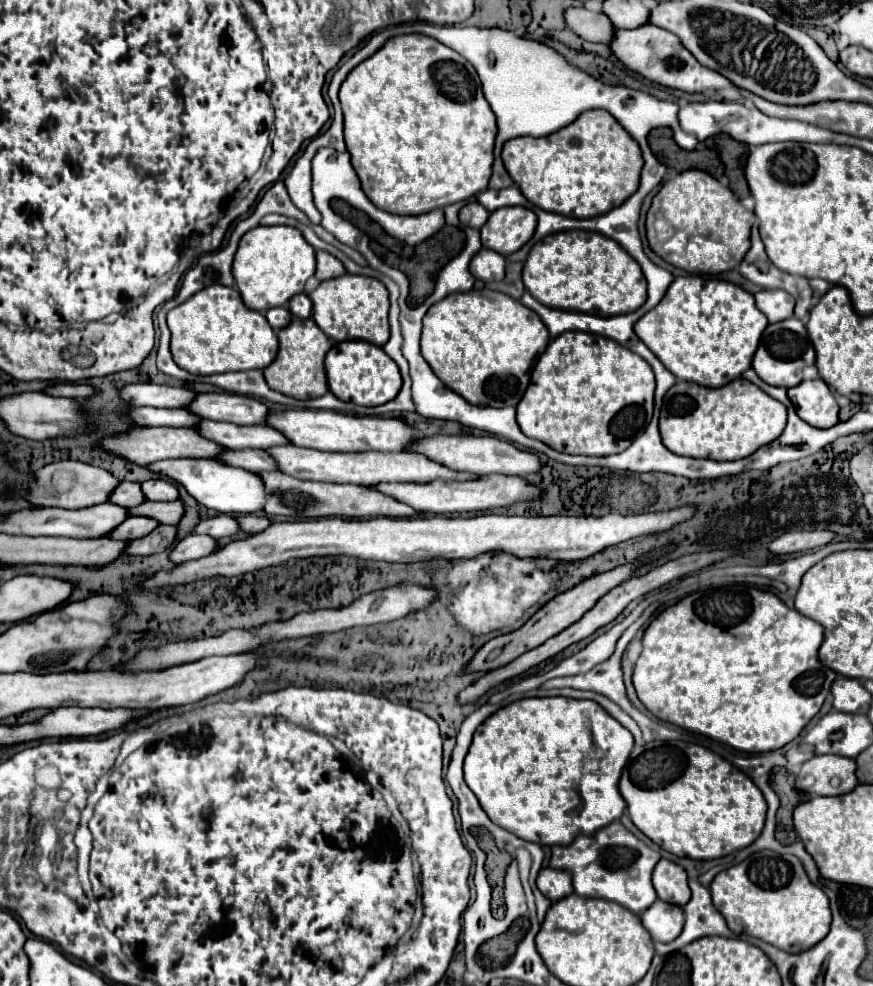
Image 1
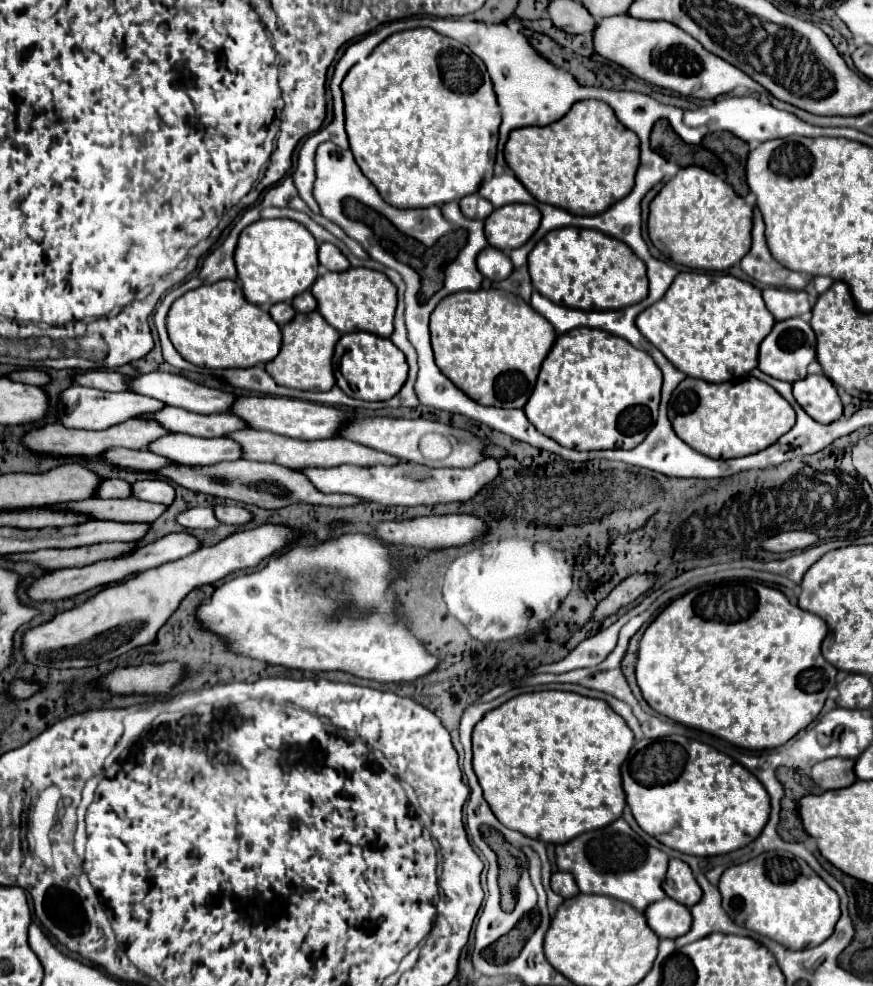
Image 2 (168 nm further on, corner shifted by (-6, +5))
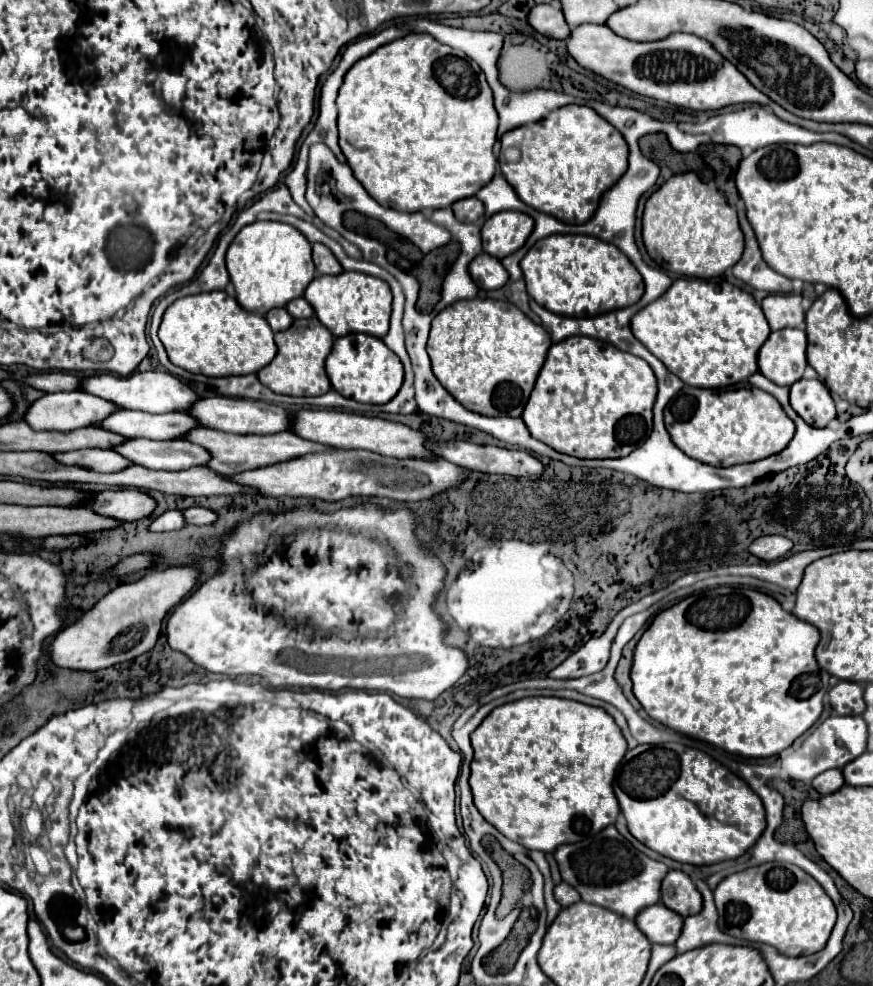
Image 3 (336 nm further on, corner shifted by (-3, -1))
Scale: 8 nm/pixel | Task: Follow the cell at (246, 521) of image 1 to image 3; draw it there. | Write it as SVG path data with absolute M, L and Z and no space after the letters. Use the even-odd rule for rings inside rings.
M187 508L183 510L185 518L187 518L187 524L197 524L197 526L203 526L203 524L215 524L217 522L217 512L209 510L209 508Z

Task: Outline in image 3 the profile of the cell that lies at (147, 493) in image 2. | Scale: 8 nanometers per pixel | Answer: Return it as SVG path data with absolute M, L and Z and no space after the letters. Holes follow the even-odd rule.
M123 488L123 490L99 492L85 506L95 510L97 514L113 516L121 522L133 522L153 514L153 510L157 508L157 500L151 498L147 492L141 492L135 488Z

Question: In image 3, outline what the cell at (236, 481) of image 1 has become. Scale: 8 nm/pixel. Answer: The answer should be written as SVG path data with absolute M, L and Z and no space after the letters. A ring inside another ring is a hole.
M85 448L85 450L73 450L63 454L53 454L61 464L67 466L81 466L89 468L93 472L119 472L131 466L131 462L121 456L115 450L97 450L97 448Z

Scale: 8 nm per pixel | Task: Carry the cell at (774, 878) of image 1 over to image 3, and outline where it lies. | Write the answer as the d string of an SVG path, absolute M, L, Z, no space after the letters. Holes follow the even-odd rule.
M765 862L723 878L715 888L715 906L725 934L769 944L787 956L819 952L837 920L835 906L817 880L785 862Z

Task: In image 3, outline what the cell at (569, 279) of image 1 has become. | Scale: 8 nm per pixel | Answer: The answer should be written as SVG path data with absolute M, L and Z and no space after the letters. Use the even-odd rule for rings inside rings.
M553 234L539 240L521 260L529 296L553 314L599 316L641 300L643 280L631 260L613 244L581 234Z

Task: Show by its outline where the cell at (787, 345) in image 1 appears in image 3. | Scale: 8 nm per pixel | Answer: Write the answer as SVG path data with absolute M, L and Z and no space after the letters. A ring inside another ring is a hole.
M783 328L777 332L771 332L767 342L761 346L759 356L757 356L757 364L759 364L759 372L769 378L771 382L775 382L777 386L791 386L797 380L803 378L803 370L807 368L807 334L799 328Z

